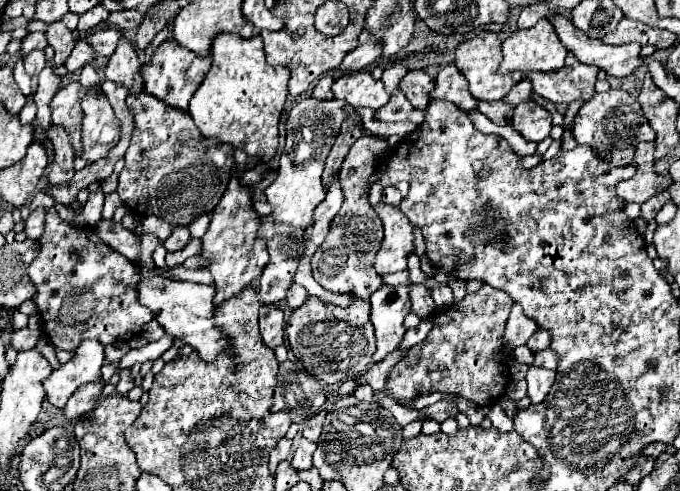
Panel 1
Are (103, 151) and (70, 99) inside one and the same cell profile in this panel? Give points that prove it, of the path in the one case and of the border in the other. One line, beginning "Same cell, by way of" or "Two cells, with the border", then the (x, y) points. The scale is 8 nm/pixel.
Two cells, with the border (80, 156), (80, 138), (82, 135), (81, 103), (82, 100), (87, 96), (88, 90)

